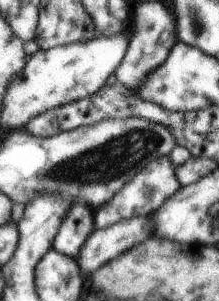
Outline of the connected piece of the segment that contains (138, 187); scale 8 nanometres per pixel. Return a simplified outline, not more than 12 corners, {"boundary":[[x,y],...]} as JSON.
{"boundary":[[168,156],[136,172],[106,204],[95,228],[150,215],[180,187]]}

